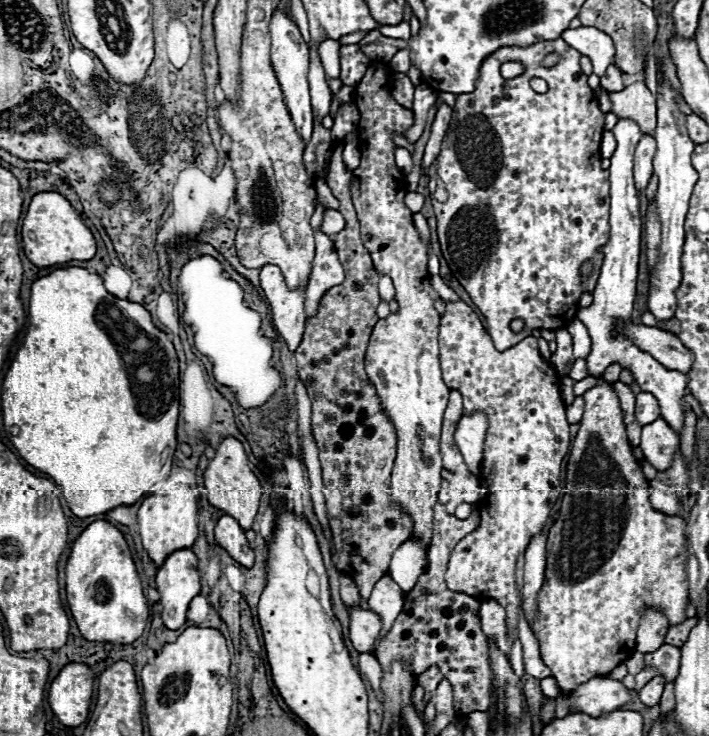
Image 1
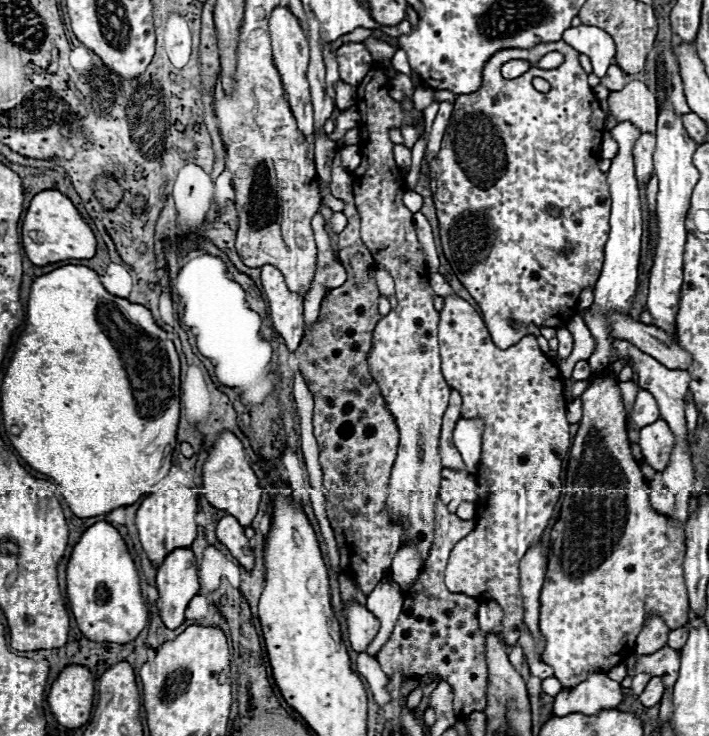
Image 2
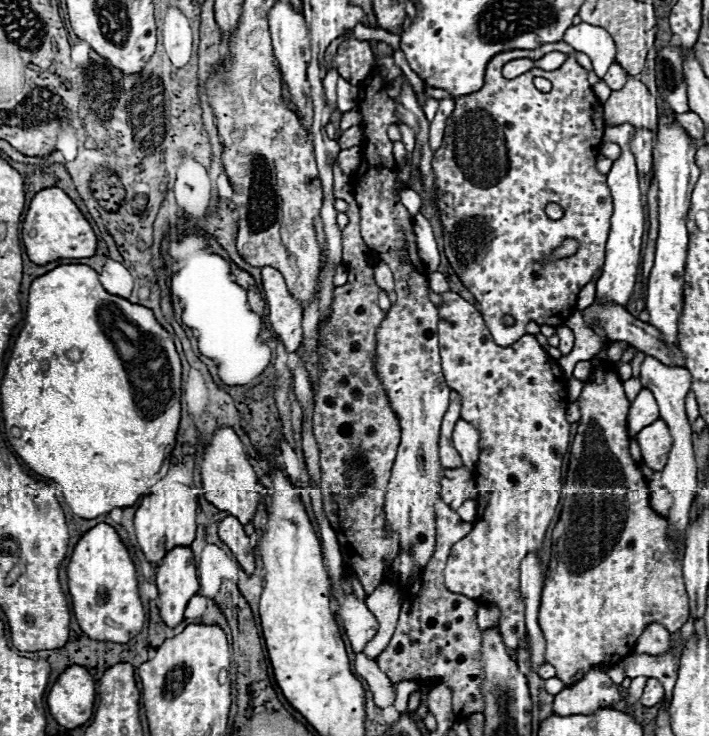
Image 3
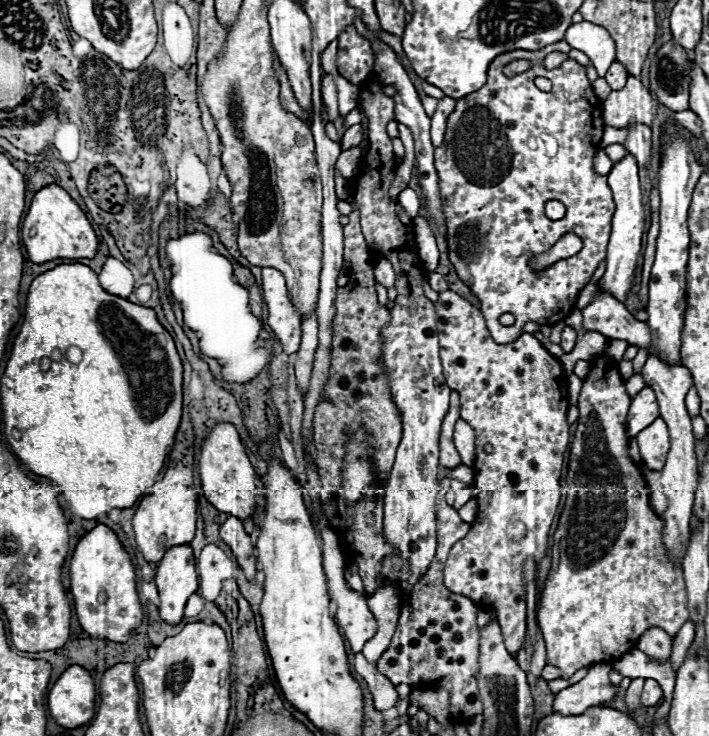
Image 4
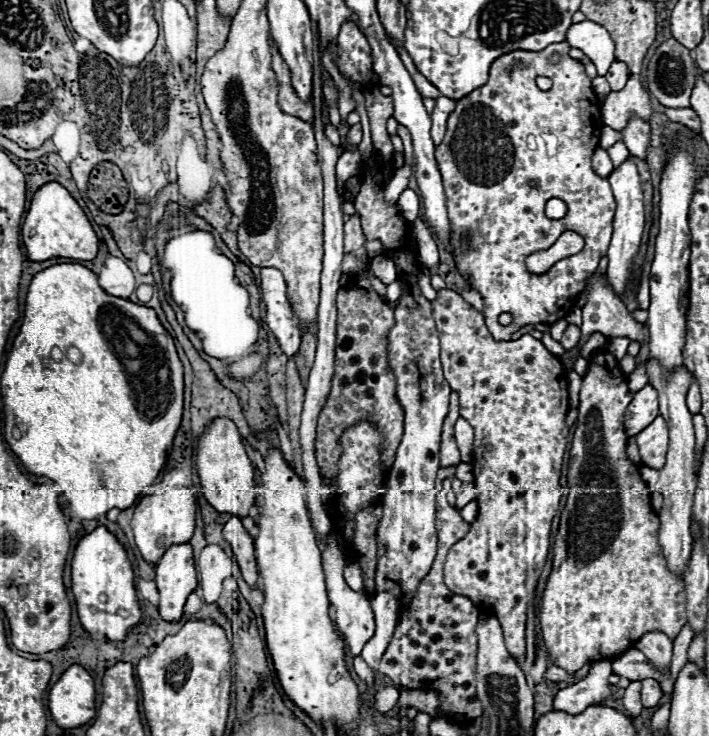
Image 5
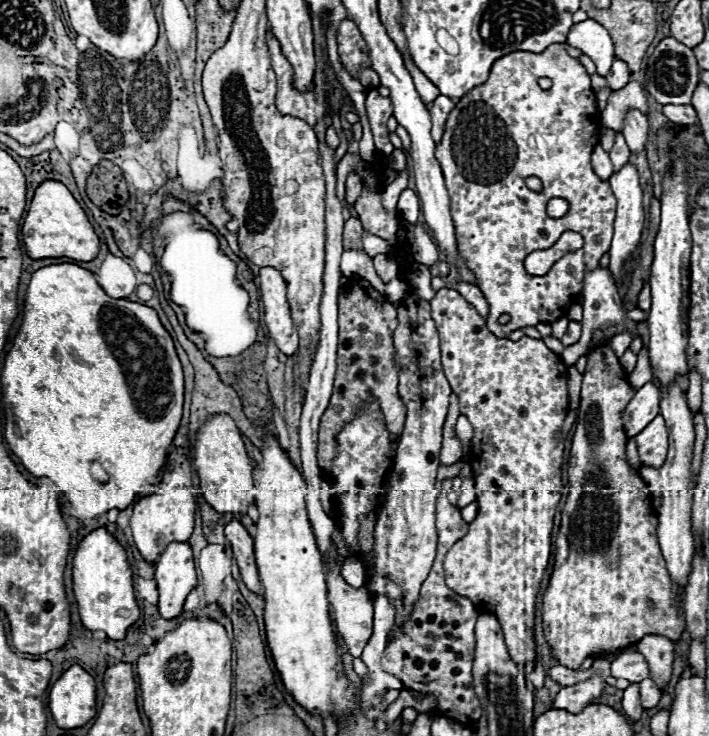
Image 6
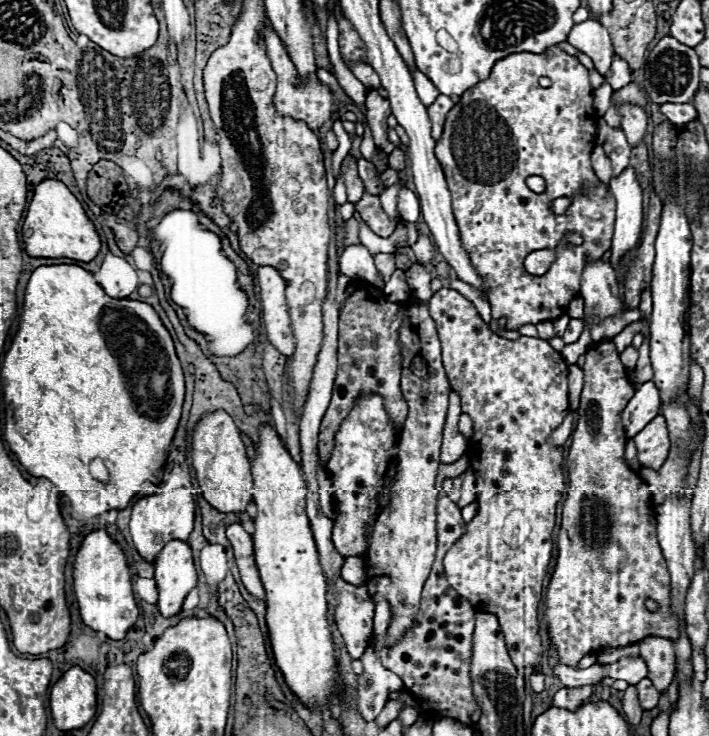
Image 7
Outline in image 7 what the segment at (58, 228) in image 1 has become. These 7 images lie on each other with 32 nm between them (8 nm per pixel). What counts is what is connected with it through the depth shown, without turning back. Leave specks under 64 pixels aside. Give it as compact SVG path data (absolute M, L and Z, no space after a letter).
M42 180L28 206L22 226L26 254L32 258L72 258L90 262L100 252L100 236L86 216L82 204L60 180Z

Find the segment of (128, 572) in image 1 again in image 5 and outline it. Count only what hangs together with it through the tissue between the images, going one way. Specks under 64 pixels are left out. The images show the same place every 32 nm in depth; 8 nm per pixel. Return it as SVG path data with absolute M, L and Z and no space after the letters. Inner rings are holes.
M106 526L94 528L78 542L72 558L72 592L76 598L80 624L90 634L104 634L108 640L124 642L130 628L138 626L142 618L142 610L134 588L132 564L128 560L124 546ZM90 574L104 574L102 582L98 582L98 592L94 602L90 602Z

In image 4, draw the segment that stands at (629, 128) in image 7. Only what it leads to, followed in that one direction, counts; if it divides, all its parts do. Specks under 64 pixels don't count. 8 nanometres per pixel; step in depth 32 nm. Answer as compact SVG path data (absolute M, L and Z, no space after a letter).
M630 124L626 148L636 156L640 168L650 168L650 150L652 150L652 132L648 126Z

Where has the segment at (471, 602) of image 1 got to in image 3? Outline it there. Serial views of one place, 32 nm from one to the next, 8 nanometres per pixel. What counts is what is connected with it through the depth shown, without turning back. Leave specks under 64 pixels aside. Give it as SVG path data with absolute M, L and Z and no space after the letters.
M440 498L436 502L436 546L430 562L410 586L400 620L392 634L388 646L376 658L380 670L388 674L390 680L426 680L436 678L448 684L452 690L452 708L458 720L466 720L474 712L484 710L482 698L482 632L476 624L478 602L466 598L464 594L454 594L444 586L444 566L452 546L462 540L474 528L472 522L460 520L460 516L450 510Z

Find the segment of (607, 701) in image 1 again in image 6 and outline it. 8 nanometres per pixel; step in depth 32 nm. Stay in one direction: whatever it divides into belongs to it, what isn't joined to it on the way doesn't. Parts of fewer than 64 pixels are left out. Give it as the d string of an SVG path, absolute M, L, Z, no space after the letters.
M594 660L592 668L594 668L592 678L588 678L586 682L580 682L576 686L566 686L556 694L554 708L566 710L570 714L578 714L588 704L594 704L602 698L602 694L606 692L606 686L608 686L606 678L610 676L610 662Z

